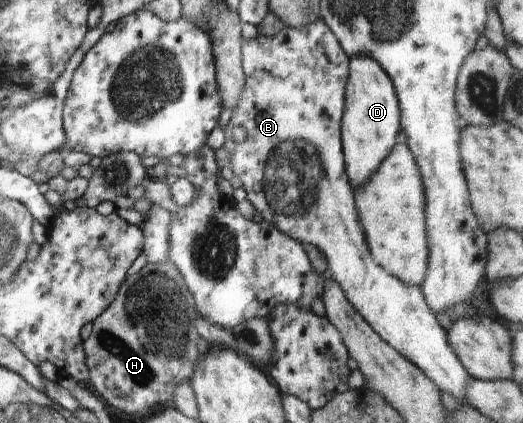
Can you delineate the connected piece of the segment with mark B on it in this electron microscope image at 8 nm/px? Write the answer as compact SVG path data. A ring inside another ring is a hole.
M322 18L301 28L284 26L270 37L258 34L249 40L244 39L241 45L241 64L245 85L238 107L232 110L225 128L224 147L231 155L229 167L240 177L248 201L255 207L255 211L262 214L264 221L272 222L278 214L302 215L308 210L308 227L306 223L300 223L298 235L292 237L300 243L314 245L326 255L327 275L339 283L346 299L390 347L417 365L439 391L450 393L461 401L461 405L468 404L465 393L470 375L450 347L446 330L438 324L422 290L419 286L405 284L374 263L368 249L355 206L354 189L346 173L341 140L348 62L349 57ZM237 125L242 125L247 131L246 139L242 142L236 142L232 138L232 129Z

